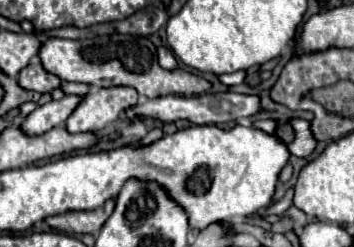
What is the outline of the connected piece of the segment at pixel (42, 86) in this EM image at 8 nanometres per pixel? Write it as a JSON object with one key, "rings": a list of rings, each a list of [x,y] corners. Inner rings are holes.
{"rings":[[[33,57],[31,63],[19,71],[17,75],[19,79],[19,85],[23,89],[29,89],[29,91],[37,91],[37,93],[51,93],[53,89],[61,87],[61,81],[59,77],[55,77],[53,73],[47,73],[39,61],[39,57]]]}

